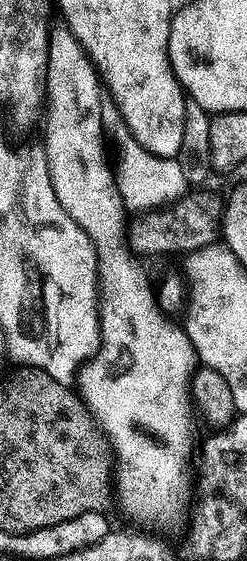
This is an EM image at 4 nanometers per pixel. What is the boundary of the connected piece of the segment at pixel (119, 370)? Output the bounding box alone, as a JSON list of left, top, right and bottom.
[44,26,200,516]

